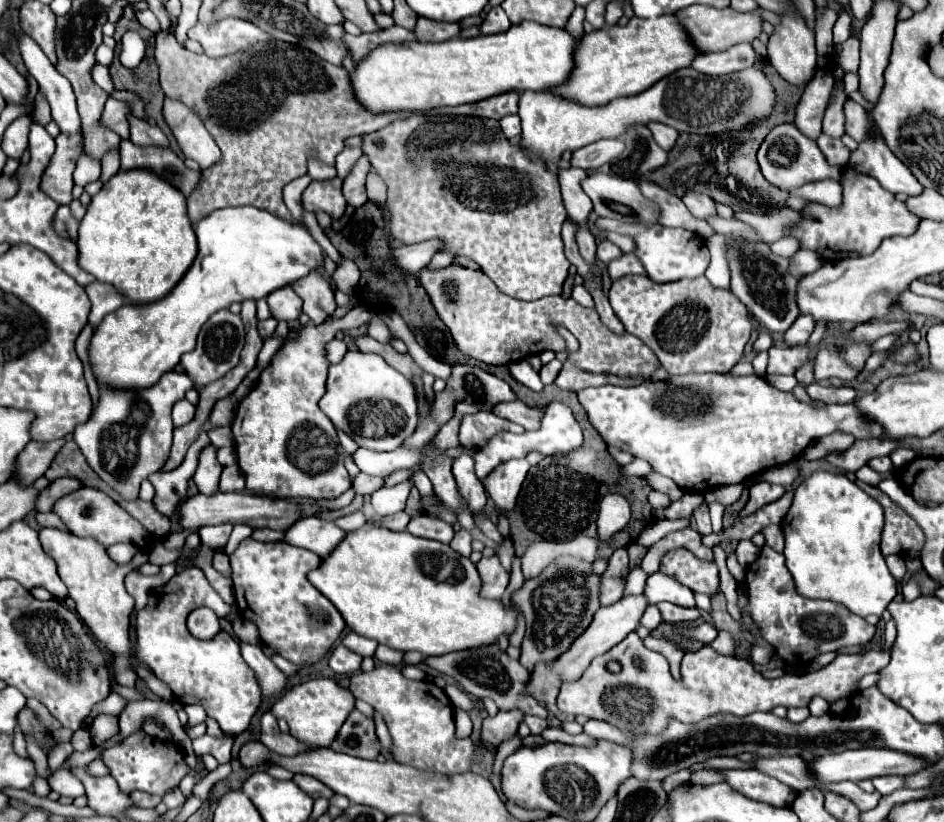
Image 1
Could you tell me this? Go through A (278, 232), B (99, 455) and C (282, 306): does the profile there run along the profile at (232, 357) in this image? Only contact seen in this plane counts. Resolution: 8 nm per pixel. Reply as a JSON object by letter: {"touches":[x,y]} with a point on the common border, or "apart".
{"A":{"touches":[199,333]},"B":{"touches":[189,378]},"C":"apart"}

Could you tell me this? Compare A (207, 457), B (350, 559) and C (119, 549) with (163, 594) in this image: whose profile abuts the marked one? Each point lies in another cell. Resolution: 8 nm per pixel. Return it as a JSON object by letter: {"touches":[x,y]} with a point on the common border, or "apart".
{"A":"apart","B":"apart","C":"apart"}

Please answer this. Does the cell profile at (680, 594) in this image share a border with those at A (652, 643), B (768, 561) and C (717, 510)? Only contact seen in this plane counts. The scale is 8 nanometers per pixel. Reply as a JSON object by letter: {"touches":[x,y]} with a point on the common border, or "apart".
{"A":"apart","B":"apart","C":"apart"}

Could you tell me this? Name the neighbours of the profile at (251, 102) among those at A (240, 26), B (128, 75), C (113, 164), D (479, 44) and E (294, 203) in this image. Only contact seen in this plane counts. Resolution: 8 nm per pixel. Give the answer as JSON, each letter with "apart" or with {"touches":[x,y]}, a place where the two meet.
{"A":{"touches":[239,51]},"B":{"touches":[157,66]},"C":"apart","D":{"touches":[372,110]},"E":{"touches":[282,196]}}

